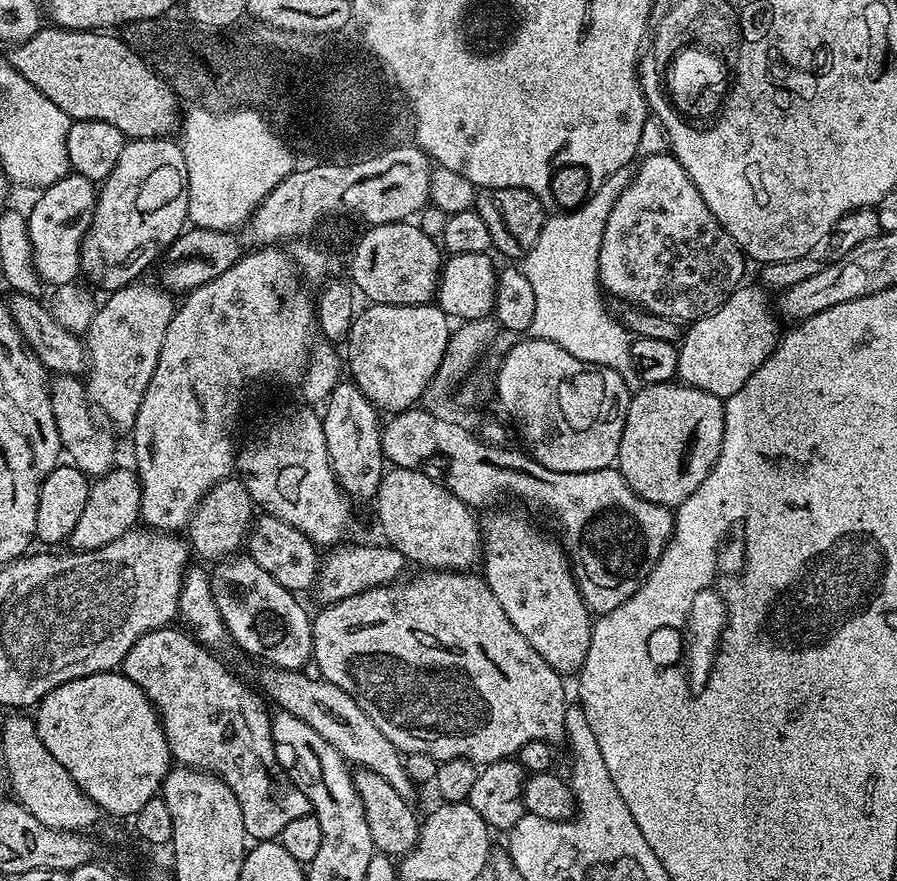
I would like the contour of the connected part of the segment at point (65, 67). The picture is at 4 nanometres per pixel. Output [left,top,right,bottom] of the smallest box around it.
[10,26,182,140]

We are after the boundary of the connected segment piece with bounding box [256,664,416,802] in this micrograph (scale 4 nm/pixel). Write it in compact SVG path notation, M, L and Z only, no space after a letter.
M264 664L256 672L256 680L260 683L259 691L269 701L272 699L279 711L294 714L294 718L302 718L302 722L306 722L314 734L334 746L347 763L372 770L386 779L404 800L413 801L415 781L408 776L403 755L393 743L382 734L382 730L378 730L378 726L374 726L374 722L370 722L362 706L358 706L358 702L354 702L346 690L315 675L307 676L306 673L295 668L275 668L272 664Z

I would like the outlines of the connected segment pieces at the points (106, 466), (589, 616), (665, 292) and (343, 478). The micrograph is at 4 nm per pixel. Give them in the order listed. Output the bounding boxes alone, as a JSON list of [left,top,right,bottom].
[[48,375,117,478],[482,512,594,674],[598,151,746,322],[322,382,386,501]]

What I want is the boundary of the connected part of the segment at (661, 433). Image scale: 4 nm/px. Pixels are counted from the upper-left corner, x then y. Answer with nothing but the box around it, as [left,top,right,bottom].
[615,382,726,510]

